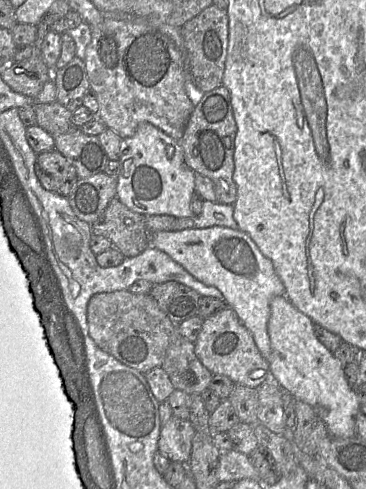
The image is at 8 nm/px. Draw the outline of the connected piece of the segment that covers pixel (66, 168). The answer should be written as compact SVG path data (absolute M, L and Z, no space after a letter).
M56 149L39 153L35 169L42 186L61 196L68 196L79 179L72 162Z

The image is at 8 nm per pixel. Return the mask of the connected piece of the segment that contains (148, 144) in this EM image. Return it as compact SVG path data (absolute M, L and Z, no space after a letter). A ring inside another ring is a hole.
M149 122L140 123L132 137L123 139L123 153L118 162L120 173L117 177L116 197L127 208L144 216L170 215L182 218L194 216L190 203L195 193L195 172L186 165L179 141ZM168 145L174 147L174 154L171 157L168 157L166 152Z

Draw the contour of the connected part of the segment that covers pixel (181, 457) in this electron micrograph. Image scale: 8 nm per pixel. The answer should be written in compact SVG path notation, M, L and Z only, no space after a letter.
M172 417L161 427L158 449L170 461L188 463L196 430L186 419Z

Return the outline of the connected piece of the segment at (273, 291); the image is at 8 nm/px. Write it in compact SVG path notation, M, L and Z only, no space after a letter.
M222 226L182 231L159 231L150 235L150 246L169 255L195 279L207 286L216 287L225 299L226 307L233 309L241 323L253 336L264 359L271 353L268 335L270 302L276 296L285 296L283 282L266 258L246 233Z

